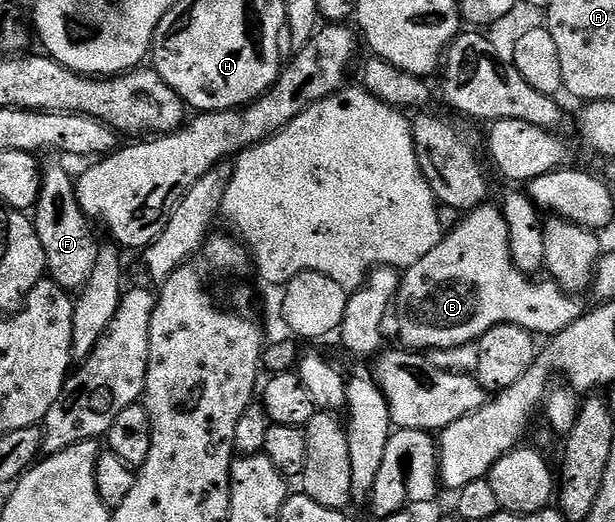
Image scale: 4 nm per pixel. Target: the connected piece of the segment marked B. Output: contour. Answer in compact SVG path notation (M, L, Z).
M484 204L470 211L457 226L446 231L429 256L421 256L417 264L402 271L393 303L393 322L395 318L395 330L399 333L398 345L411 352L449 350L478 343L485 332L498 326L520 326L533 336L554 336L560 330L569 328L569 324L573 324L585 312L580 299L562 290L556 282L535 281L539 280L523 274L511 263L509 228L503 219L502 209L498 205Z

